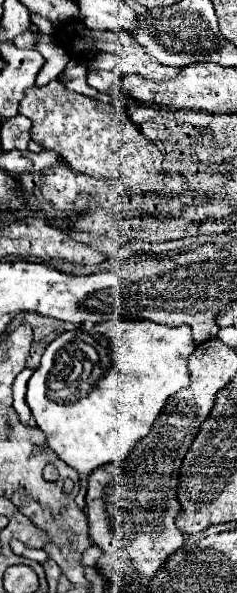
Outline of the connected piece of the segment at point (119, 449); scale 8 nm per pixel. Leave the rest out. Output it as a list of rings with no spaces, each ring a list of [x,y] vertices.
[[[103,321],[93,331],[65,331],[47,345],[41,365],[27,381],[25,401],[37,427],[45,433],[47,447],[73,467],[79,479],[85,479],[101,465],[123,461],[149,435],[167,399],[187,387],[187,357],[193,351],[195,341],[191,329],[169,329],[151,321]]]

